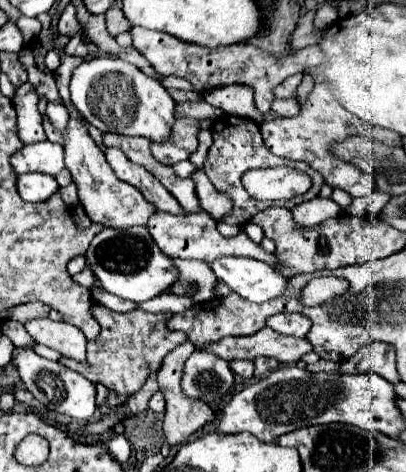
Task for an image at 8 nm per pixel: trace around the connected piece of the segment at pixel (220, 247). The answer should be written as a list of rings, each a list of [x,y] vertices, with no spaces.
[[[153,213],[147,223],[147,231],[153,237],[153,241],[159,245],[159,249],[173,257],[173,259],[199,259],[205,263],[211,263],[219,257],[253,257],[259,259],[267,265],[279,265],[279,259],[275,253],[267,253],[261,245],[253,243],[245,231],[239,231],[239,235],[225,239],[219,231],[215,221],[207,213],[193,213],[193,215],[183,215],[183,217],[171,217],[167,213]]]

